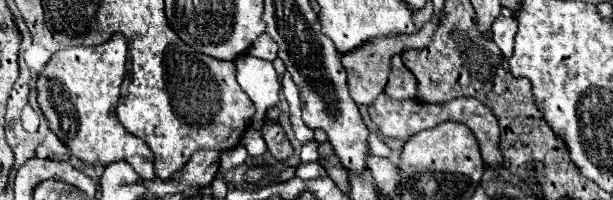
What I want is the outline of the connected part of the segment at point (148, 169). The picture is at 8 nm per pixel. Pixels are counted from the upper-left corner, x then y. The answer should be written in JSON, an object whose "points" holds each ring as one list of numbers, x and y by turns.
{"points":[[115,34,99,46,69,46,51,56,47,66,37,78,39,106,49,120,51,130,73,146,79,160,87,164,111,164,127,160,143,178,155,178,153,152,143,140,123,128,115,116,119,86,125,78,127,40]]}

